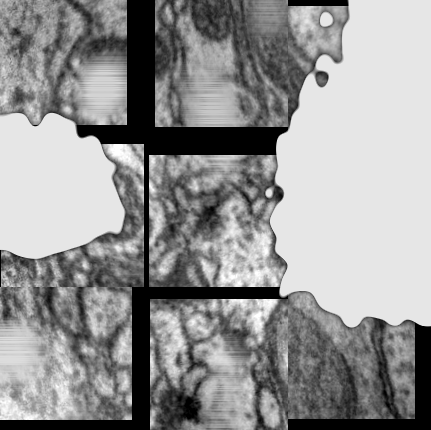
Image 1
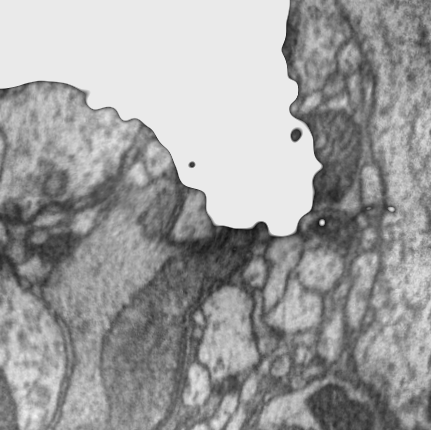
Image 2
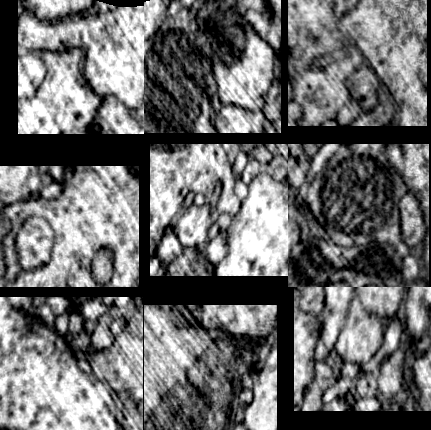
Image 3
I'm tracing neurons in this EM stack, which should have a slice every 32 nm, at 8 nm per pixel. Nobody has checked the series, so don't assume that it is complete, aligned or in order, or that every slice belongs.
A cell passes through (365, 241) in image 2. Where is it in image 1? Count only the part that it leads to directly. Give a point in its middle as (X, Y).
(81, 280)

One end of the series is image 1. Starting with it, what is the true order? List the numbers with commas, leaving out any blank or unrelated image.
1, 3, 2

